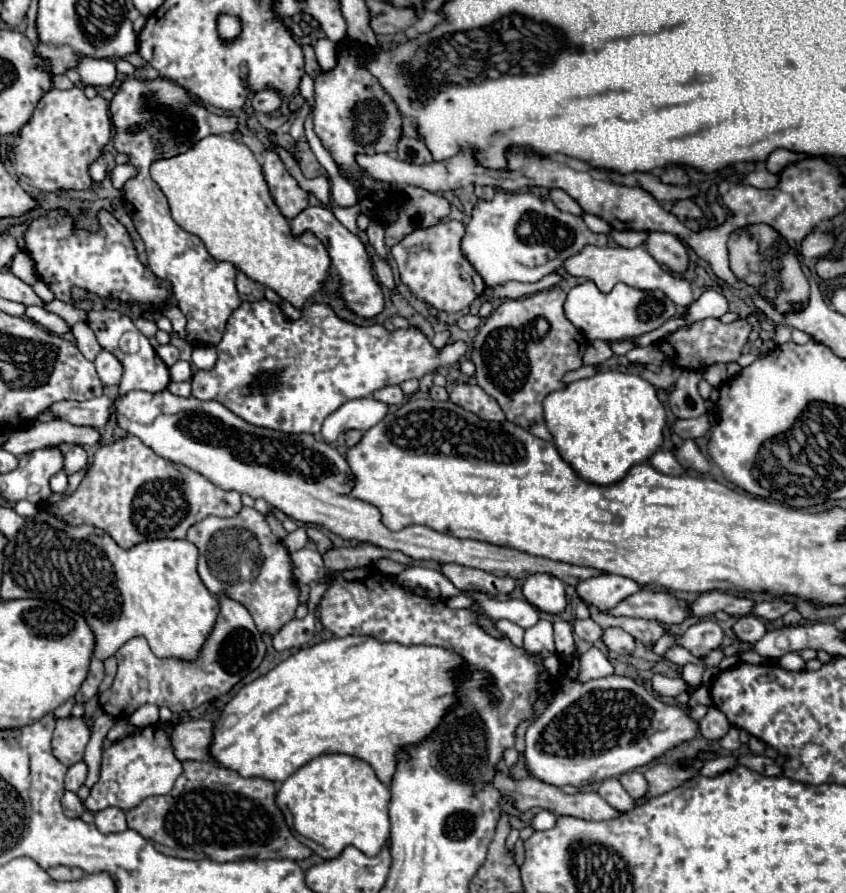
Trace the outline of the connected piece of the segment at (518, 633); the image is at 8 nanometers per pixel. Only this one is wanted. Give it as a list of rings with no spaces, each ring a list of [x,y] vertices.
[[[498,620],[496,622],[498,624],[498,628],[512,640],[512,644],[514,646],[522,646],[522,636],[524,636],[524,628],[520,628],[520,626],[516,626],[516,624],[512,624],[512,622],[508,622],[508,620]]]

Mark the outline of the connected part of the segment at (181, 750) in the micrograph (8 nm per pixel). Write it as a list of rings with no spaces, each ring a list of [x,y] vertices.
[[[210,720],[182,722],[172,732],[174,754],[180,760],[212,762],[214,760],[210,756],[212,736],[214,736],[214,722],[210,722]]]

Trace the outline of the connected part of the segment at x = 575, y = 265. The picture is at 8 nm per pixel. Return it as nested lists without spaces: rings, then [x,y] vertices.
[[[586,246],[580,254],[564,260],[564,270],[570,276],[586,278],[586,280],[594,282],[600,288],[600,292],[610,292],[610,288],[614,288],[614,284],[622,282],[622,284],[638,288],[638,290],[662,290],[670,300],[674,300],[682,308],[688,308],[694,302],[692,286],[688,284],[688,280],[684,276],[668,272],[662,264],[658,264],[646,252],[644,246],[638,246],[638,248],[622,248],[622,246],[598,248],[598,246]]]

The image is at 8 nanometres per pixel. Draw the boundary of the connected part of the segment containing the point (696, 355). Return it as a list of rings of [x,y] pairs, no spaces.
[[[706,318],[706,320],[694,322],[690,328],[678,328],[674,334],[664,338],[658,346],[668,358],[674,358],[680,368],[704,370],[718,362],[724,362],[724,364],[736,362],[738,356],[742,354],[742,346],[746,344],[750,332],[752,332],[752,326],[746,320],[734,320],[730,324],[722,324],[720,320]]]

